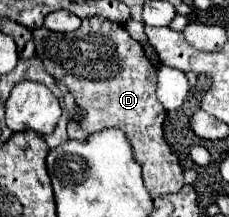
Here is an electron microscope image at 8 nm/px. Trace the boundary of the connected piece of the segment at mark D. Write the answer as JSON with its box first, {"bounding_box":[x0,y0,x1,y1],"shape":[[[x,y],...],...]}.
{"bounding_box":[34,16,182,198],"shape":[[[94,16],[82,20],[82,26],[70,34],[58,34],[50,32],[48,28],[36,28],[34,32],[36,40],[36,54],[44,62],[44,68],[48,74],[52,74],[58,82],[62,82],[76,98],[76,106],[86,112],[86,118],[80,122],[68,124],[68,136],[72,140],[88,140],[88,136],[104,130],[104,128],[120,128],[126,138],[130,140],[134,148],[134,158],[142,166],[142,180],[146,190],[152,198],[174,194],[182,188],[182,168],[178,164],[176,154],[164,140],[164,118],[166,110],[156,98],[156,66],[146,58],[144,48],[126,32],[122,24],[110,22],[106,18]]]}

